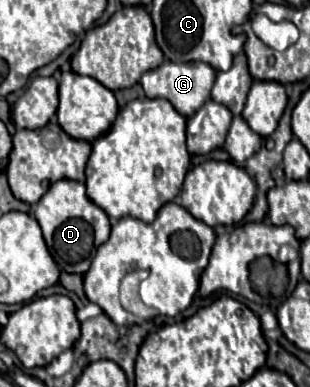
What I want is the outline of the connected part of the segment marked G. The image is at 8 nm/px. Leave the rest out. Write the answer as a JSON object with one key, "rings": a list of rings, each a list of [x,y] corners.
{"rings":[[[165,60],[155,70],[149,70],[141,76],[141,86],[147,98],[167,98],[181,116],[191,116],[203,102],[211,96],[211,86],[215,82],[215,70],[205,62],[171,62]]]}

